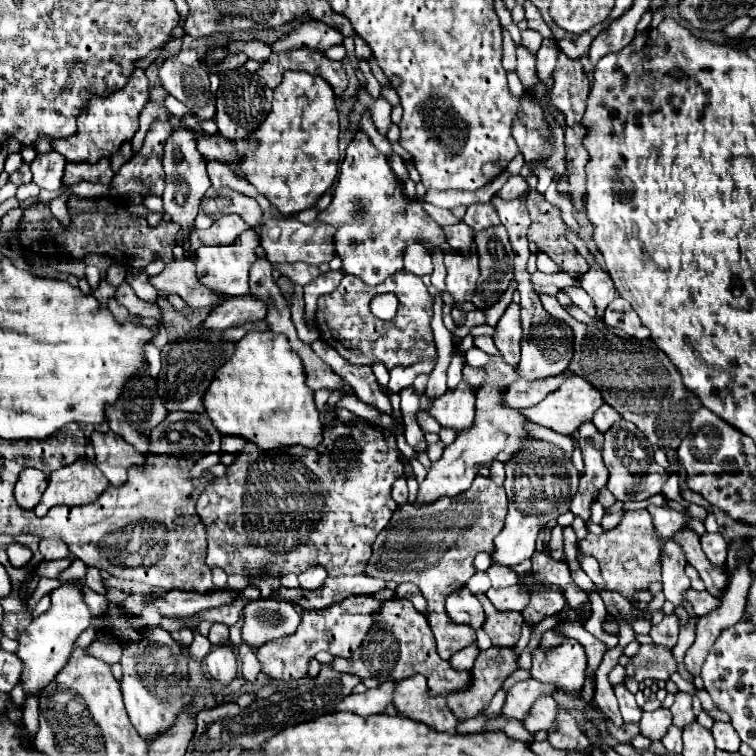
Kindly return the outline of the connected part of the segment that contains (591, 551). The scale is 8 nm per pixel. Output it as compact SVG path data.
M646 509L626 512L620 523L608 532L602 532L602 534L588 532L586 538L578 542L578 548L582 556L594 556L598 560L602 578L606 582L604 590L618 592L626 600L632 600L636 592L646 590L650 582L660 580L662 540L656 534L652 517Z

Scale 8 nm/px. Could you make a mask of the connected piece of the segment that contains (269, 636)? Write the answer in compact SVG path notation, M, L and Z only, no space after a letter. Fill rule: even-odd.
M288 608L288 616L282 614L250 614L244 612L242 616L242 640L252 648L260 648L276 638L284 638L296 632L302 622L302 616L292 608Z

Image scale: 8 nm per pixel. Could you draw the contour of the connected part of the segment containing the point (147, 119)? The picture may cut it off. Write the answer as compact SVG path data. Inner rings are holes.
M150 102L150 104L144 108L144 112L140 114L140 130L138 130L136 136L142 138L142 130L146 130L146 128L148 128L156 118L160 118L160 116L166 116L166 118L168 118L168 110L166 110L164 106L156 106L154 102Z

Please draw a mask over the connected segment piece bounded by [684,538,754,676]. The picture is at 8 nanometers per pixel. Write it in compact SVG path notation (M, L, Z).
M734 538L728 544L728 558L726 558L726 578L728 578L728 584L724 588L724 594L720 596L720 606L716 610L712 610L710 614L698 618L698 622L696 622L696 640L688 648L686 658L684 658L684 664L686 664L686 668L690 670L692 676L700 674L700 664L704 664L704 656L712 648L716 636L720 636L720 632L724 628L734 626L736 622L742 620L744 604L746 604L746 594L748 594L748 588L752 584L752 570L748 568L752 556L754 556L754 552L752 552L752 546L750 546L750 538Z

